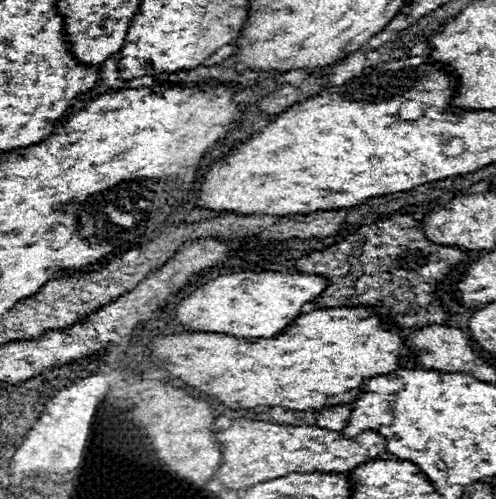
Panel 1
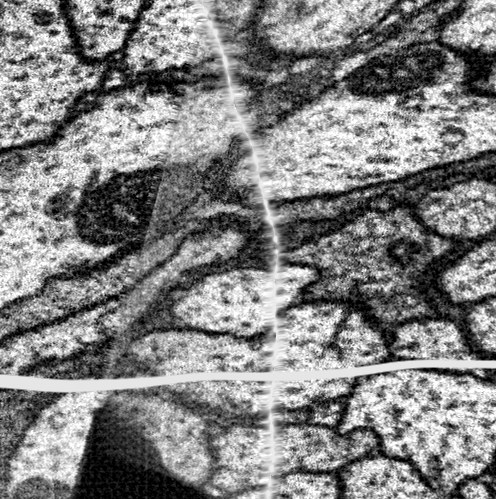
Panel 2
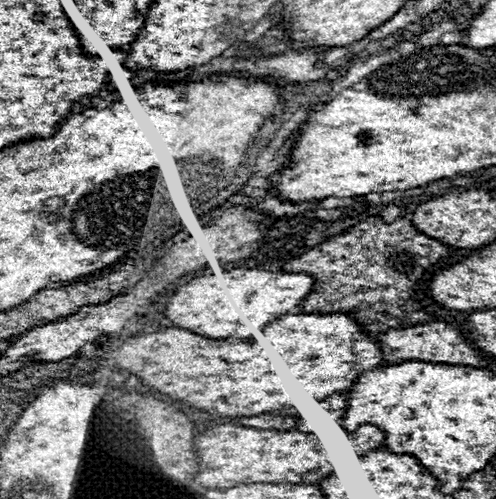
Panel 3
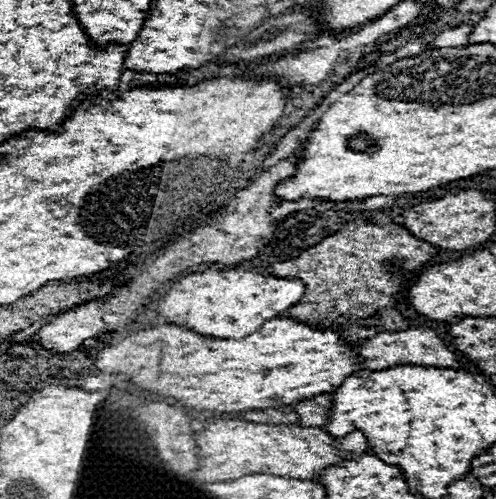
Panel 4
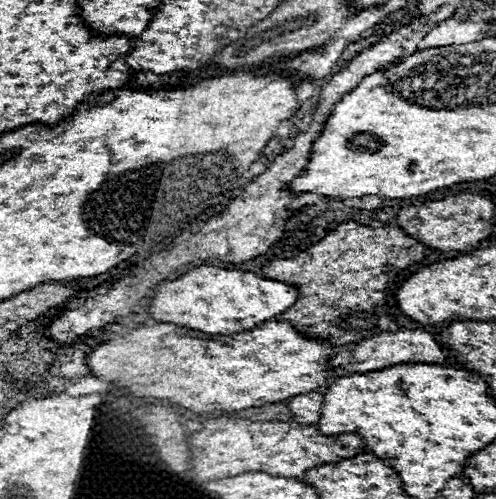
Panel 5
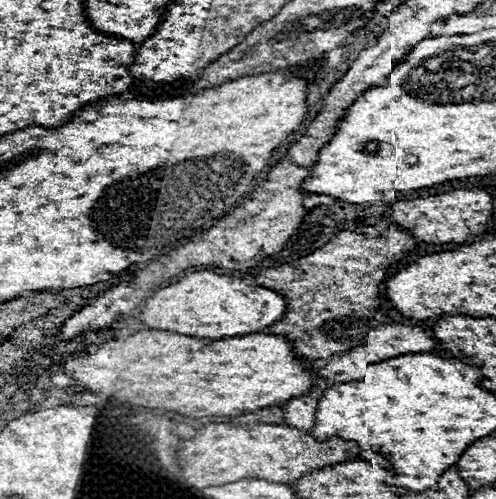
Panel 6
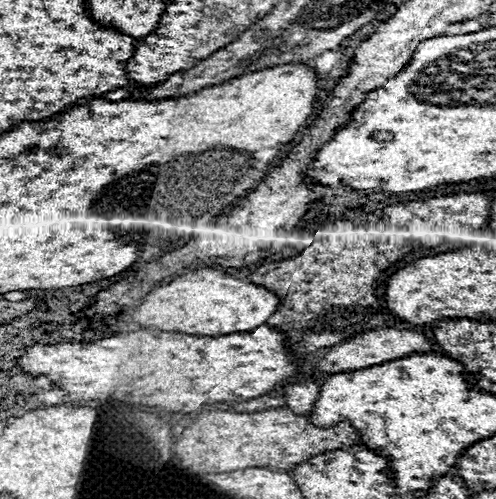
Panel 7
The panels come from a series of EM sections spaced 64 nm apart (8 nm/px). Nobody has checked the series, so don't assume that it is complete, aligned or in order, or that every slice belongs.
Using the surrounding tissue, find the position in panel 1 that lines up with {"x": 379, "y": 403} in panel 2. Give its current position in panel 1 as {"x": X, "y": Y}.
{"x": 380, "y": 404}

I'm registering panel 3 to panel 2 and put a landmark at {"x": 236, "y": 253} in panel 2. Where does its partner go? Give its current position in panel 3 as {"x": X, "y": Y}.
{"x": 239, "y": 254}

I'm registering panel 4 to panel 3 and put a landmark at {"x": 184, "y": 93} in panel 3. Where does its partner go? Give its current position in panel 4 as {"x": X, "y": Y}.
{"x": 179, "y": 96}

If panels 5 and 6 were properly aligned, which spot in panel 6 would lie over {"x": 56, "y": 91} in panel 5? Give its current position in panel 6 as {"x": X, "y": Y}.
{"x": 56, "y": 98}

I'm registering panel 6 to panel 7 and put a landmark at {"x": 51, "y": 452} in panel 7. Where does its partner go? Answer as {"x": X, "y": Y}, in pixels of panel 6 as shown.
{"x": 50, "y": 454}

